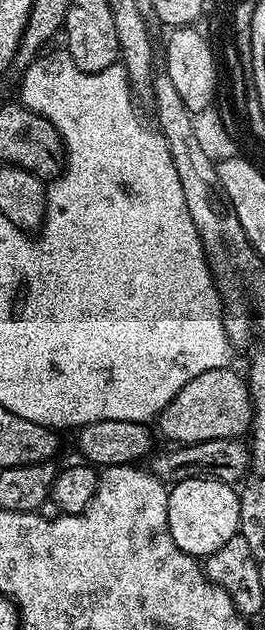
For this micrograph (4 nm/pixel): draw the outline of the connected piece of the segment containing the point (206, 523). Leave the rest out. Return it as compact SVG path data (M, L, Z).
M185 478L181 482L172 483L167 500L167 524L171 532L171 540L183 548L191 557L204 560L211 552L219 552L231 536L235 536L241 528L241 496L230 483L220 482L214 478Z

